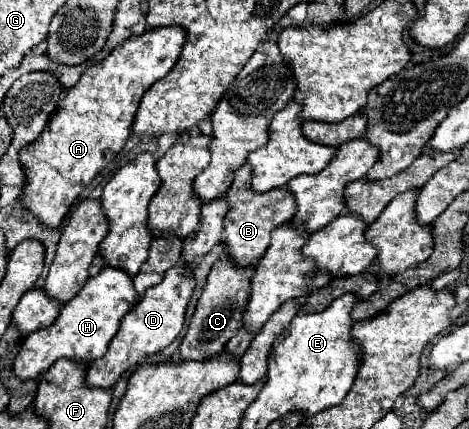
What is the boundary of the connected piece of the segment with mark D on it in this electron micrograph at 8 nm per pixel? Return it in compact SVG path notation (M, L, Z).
M184 267L168 269L162 283L150 287L146 295L122 317L120 329L112 337L106 355L88 365L86 383L96 389L112 389L122 377L122 373L126 373L130 367L136 367L144 363L150 355L156 355L158 351L166 349L184 327L186 305L194 291L194 283L196 281L192 271L186 271Z

